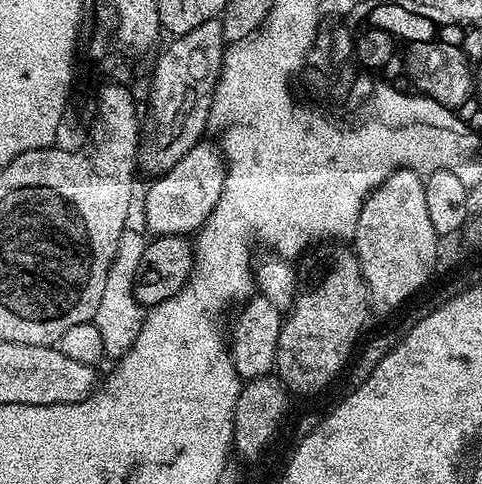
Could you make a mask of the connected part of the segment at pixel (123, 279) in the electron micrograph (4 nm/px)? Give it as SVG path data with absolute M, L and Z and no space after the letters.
M135 226L125 228L122 238L118 238L118 254L114 254L110 274L106 274L106 286L102 289L102 299L98 301L98 310L94 317L94 323L102 334L105 357L108 358L125 356L132 349L134 338L138 338L138 332L142 330L146 315L138 298L134 298L134 274L138 274L138 262L142 262L142 250L146 250L148 245L145 233L137 228Z

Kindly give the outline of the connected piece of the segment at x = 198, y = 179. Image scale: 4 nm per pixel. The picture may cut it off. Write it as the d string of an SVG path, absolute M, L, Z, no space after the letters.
M215 143L196 144L170 170L151 181L148 193L144 196L144 224L153 237L187 236L200 231L210 214L218 206L224 189L224 170L226 161Z

